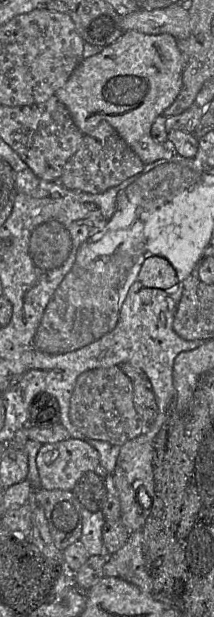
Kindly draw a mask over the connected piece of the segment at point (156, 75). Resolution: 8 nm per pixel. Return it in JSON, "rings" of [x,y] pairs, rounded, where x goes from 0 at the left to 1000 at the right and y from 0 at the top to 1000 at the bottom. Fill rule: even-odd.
{"rings":[[[607,49],[463,86],[388,94],[257,156],[308,172],[388,217],[491,194],[682,267],[818,248],[794,237],[715,227],[706,206],[836,152],[850,118],[855,92],[813,58]]]}

